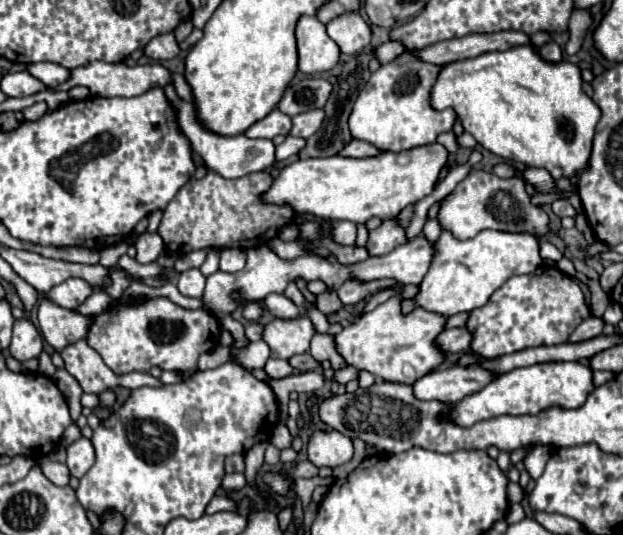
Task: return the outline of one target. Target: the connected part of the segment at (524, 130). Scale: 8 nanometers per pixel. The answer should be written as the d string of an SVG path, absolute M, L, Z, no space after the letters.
M516 46L506 52L486 52L474 60L446 64L432 88L432 108L444 110L448 106L456 110L464 130L486 150L530 168L546 168L554 182L562 176L572 178L588 168L600 108L584 94L580 68L576 64L544 62L530 46Z

